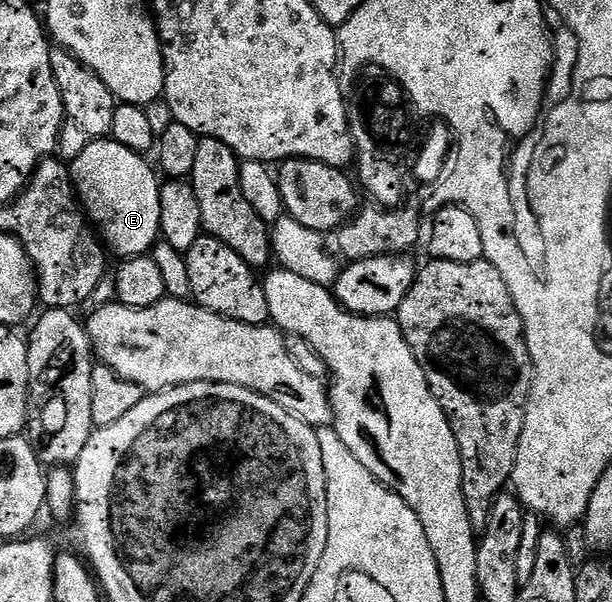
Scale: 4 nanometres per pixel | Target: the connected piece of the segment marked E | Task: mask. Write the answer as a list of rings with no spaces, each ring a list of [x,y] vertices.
[[[112,137],[99,138],[86,145],[86,149],[70,163],[72,185],[76,189],[81,208],[93,228],[106,244],[109,252],[117,251],[120,257],[147,255],[161,238],[160,234],[160,185],[157,172],[143,154],[131,151]]]

